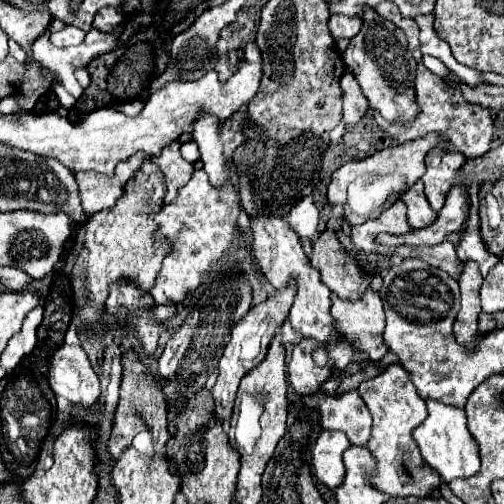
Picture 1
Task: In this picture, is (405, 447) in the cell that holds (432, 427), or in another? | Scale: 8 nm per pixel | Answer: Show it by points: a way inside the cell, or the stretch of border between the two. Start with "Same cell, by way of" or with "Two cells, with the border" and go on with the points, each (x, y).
Two cells, with the border (425, 400), (428, 416), (423, 423), (420, 423), (414, 429), (413, 438), (419, 447), (424, 461), (431, 465), (443, 480)

